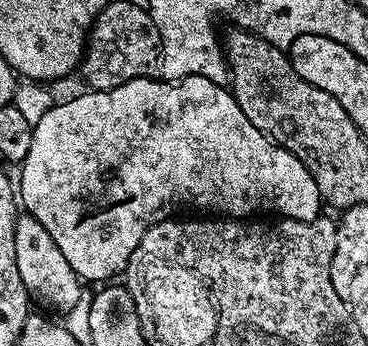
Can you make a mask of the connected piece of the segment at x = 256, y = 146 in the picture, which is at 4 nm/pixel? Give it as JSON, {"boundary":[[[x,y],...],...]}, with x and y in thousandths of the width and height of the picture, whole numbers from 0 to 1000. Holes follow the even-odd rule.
{"boundary":[[[514,217],[505,228],[486,228],[481,234],[432,234],[427,225],[410,223],[405,228],[351,228],[342,240],[326,240],[318,251],[296,257],[245,257],[231,266],[236,275],[212,275],[204,286],[190,286],[182,298],[168,292],[149,295],[144,309],[130,315],[130,327],[120,327],[120,338],[109,338],[109,350],[92,358],[92,393],[87,396],[87,431],[76,431],[76,454],[54,474],[54,529],[82,529],[82,575],[92,575],[92,598],[65,598],[68,618],[84,621],[98,639],[109,639],[109,650],[120,650],[120,662],[130,662],[130,673],[141,685],[141,697],[152,697],[152,708],[163,720],[163,731],[174,731],[174,746],[185,751],[185,766],[196,766],[196,777],[209,789],[212,803],[226,812],[242,806],[288,806],[277,812],[299,812],[310,792],[340,786],[342,757],[370,720],[370,708],[380,708],[380,697],[391,685],[391,673],[413,650],[440,642],[454,630],[457,616],[473,616],[481,598],[530,598],[530,613],[560,616],[573,598],[573,613],[611,616],[625,627],[679,627],[688,610],[747,610],[747,624],[769,633],[802,633],[804,639],[848,639],[867,630],[872,598],[880,598],[880,578],[875,561],[859,546],[859,523],[848,523],[848,500],[837,500],[837,488],[796,448],[783,431],[772,431],[761,416],[747,413],[731,390],[723,390],[707,373],[696,373],[696,361],[685,361],[685,350],[674,350],[674,338],[663,338],[663,327],[652,315],[652,303],[636,289],[633,272],[606,243],[579,240],[565,234],[565,223],[533,223]],[[342,517],[353,517],[353,575],[342,575],[342,564],[332,564],[332,552],[342,552]],[[114,529],[125,529],[125,552],[103,552],[103,540],[114,540]],[[397,529],[429,529],[429,540],[440,540],[440,552],[429,552],[429,564],[418,564],[418,575],[397,575]],[[103,564],[125,564],[125,610],[103,610]]]}

